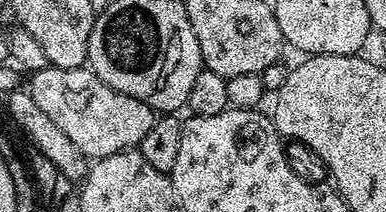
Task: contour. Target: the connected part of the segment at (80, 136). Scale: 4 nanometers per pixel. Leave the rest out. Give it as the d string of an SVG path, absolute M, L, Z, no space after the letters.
M48 65L30 76L29 90L33 101L47 114L57 129L81 149L88 160L104 159L113 153L138 148L140 141L153 129L157 115L149 105L117 93L101 81L86 66L61 69Z

